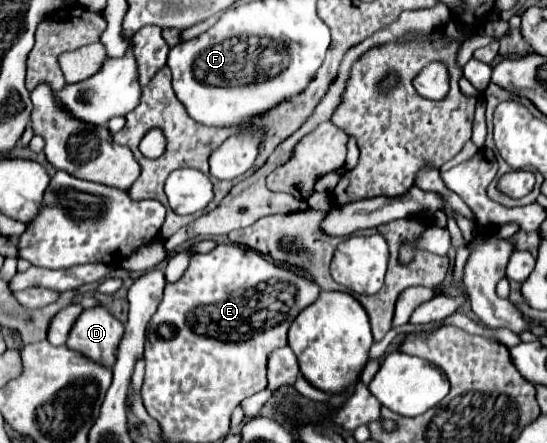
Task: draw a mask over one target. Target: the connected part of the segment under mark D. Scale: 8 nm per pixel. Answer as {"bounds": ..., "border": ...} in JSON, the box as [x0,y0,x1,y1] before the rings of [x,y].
{"bounds":[67,306,123,368],"border":[[[105,306],[87,308],[75,322],[67,346],[105,368],[111,368],[117,360],[115,350],[121,342],[123,330],[123,322],[111,316]]]}

